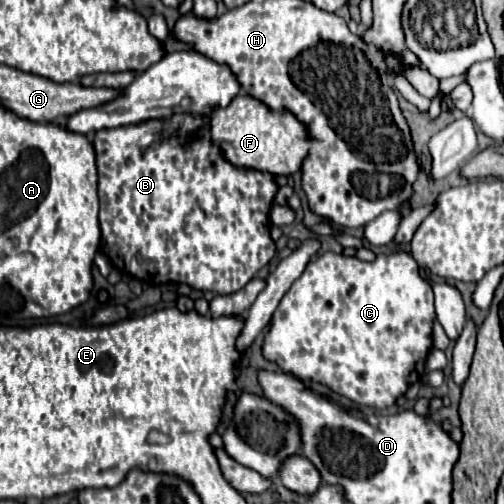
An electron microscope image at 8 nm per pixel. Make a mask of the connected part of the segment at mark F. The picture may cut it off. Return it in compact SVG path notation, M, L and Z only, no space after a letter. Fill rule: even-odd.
M247 92L237 94L233 98L233 104L229 104L229 108L217 108L217 112L211 112L211 136L213 136L213 144L217 144L223 152L225 158L235 164L235 166L243 166L243 168L261 168L263 172L269 174L295 174L301 170L303 160L307 158L307 148L311 144L311 136L307 132L307 126L295 118L293 112L289 110L271 110L267 108L261 100L249 96Z

